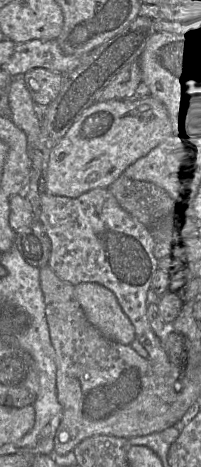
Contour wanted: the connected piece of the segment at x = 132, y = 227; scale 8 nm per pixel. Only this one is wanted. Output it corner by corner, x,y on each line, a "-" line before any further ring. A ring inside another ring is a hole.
95,188
77,198
51,195
44,192
41,196
42,223
50,241
51,251
48,266
63,281
73,286
82,282
98,283
113,292
123,312
131,321
137,339
148,352
148,360
159,368
171,368
172,363
155,335
147,318
147,295
153,277
160,268
154,255
156,240
151,230
127,213
117,202
108,188

